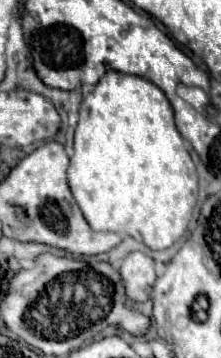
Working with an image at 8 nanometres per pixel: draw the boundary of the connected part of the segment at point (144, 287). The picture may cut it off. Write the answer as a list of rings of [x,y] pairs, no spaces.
[[[135,251],[129,253],[119,267],[121,283],[125,287],[127,299],[141,303],[147,301],[151,295],[151,287],[155,283],[155,269],[153,269],[153,259]]]

